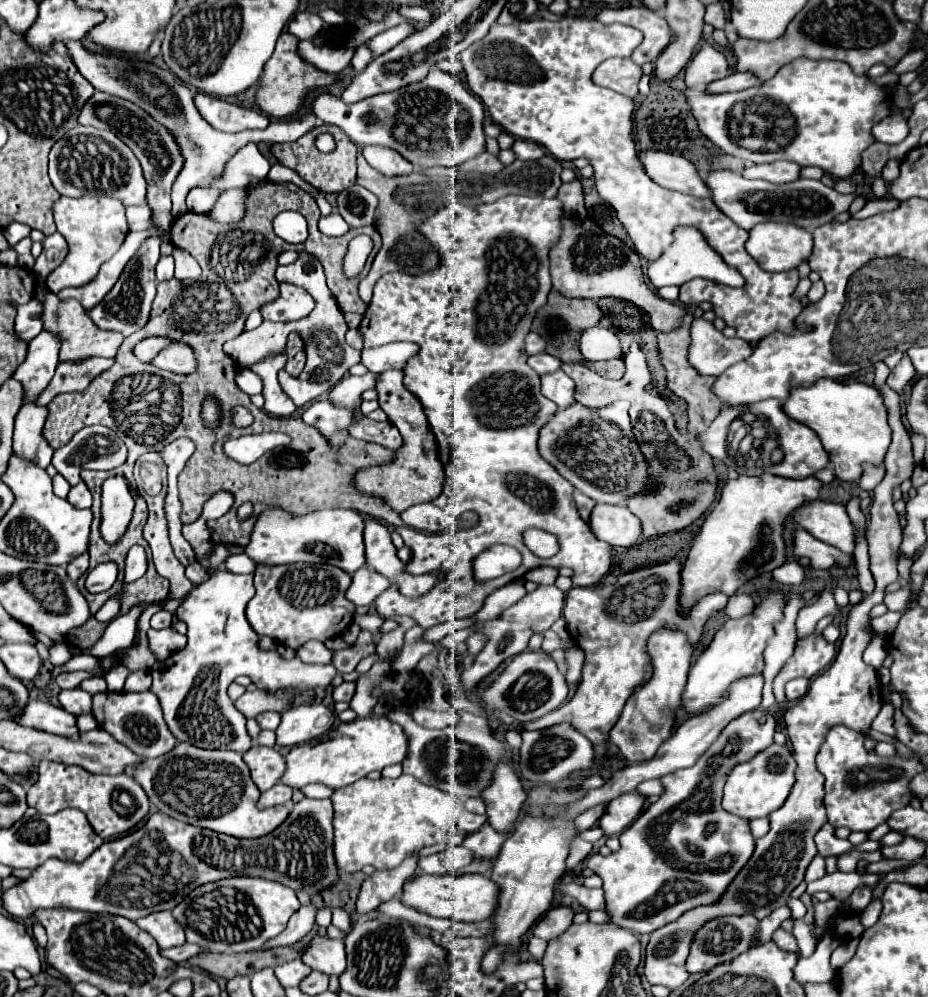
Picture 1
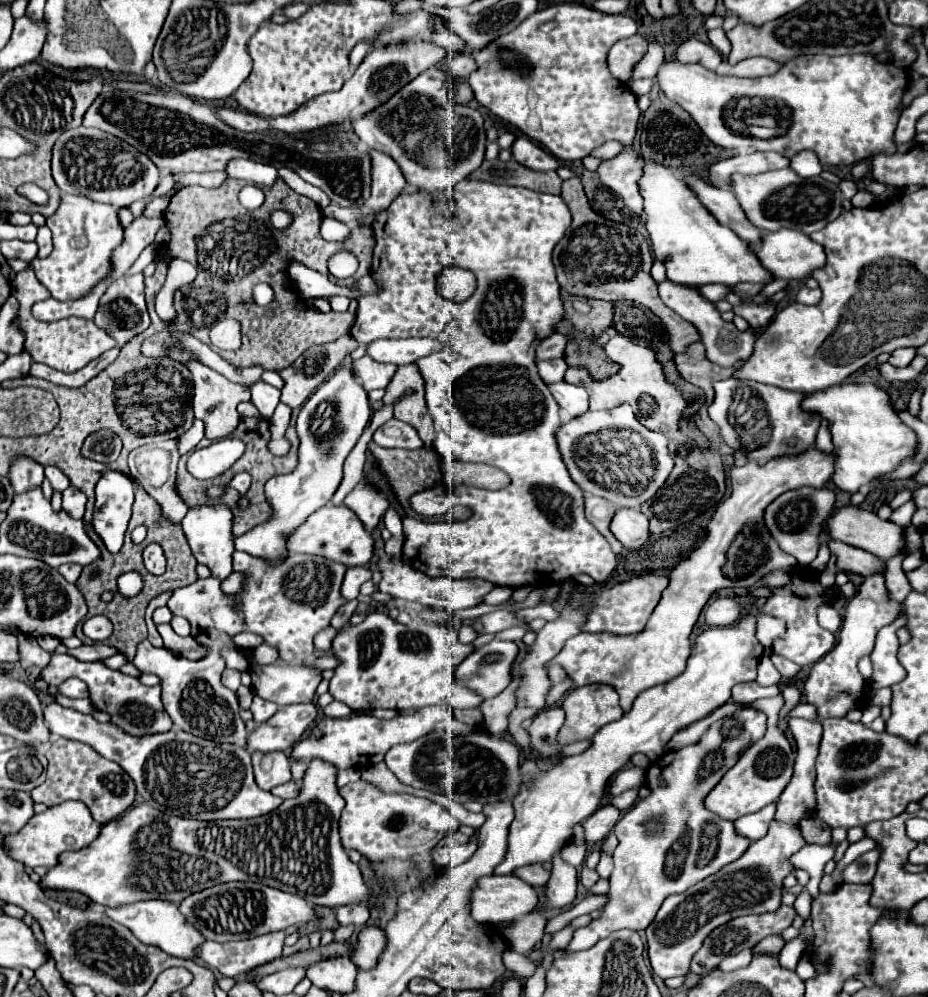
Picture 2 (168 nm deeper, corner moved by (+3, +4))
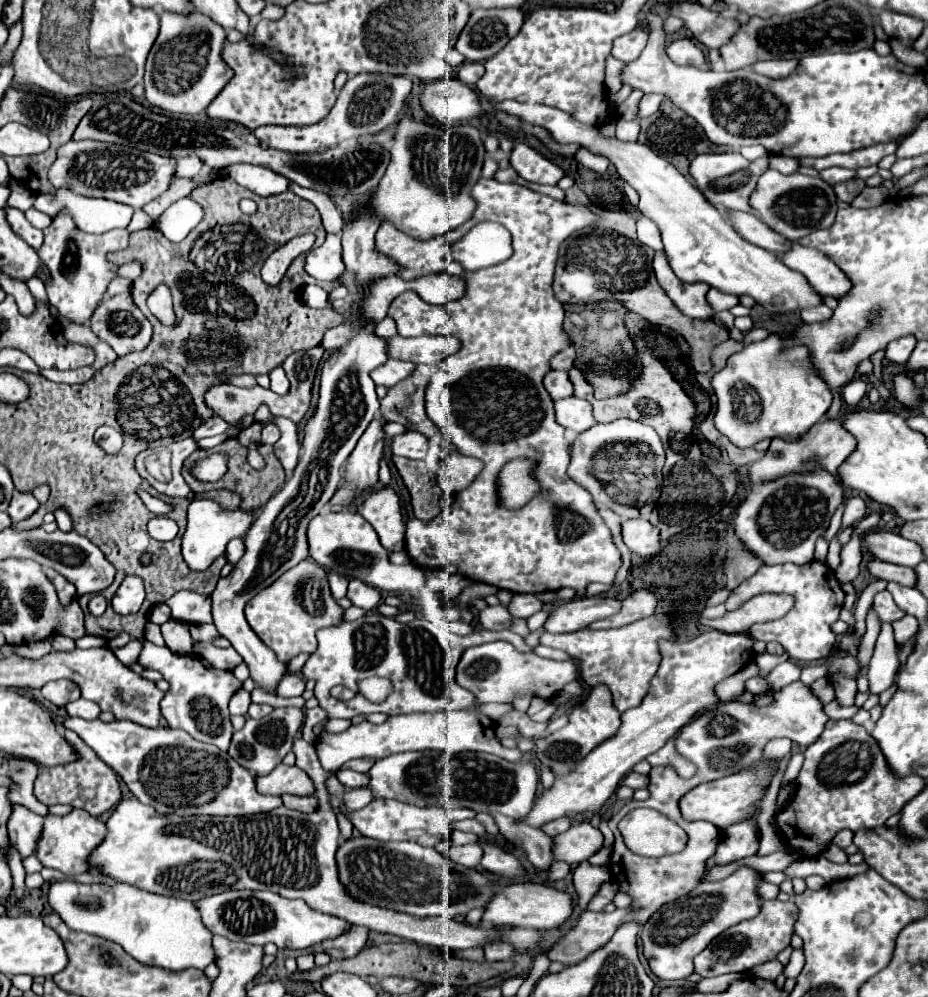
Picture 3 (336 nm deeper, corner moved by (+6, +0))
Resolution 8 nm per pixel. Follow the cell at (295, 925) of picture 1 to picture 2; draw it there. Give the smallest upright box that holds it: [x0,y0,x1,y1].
[197,932,285,976]

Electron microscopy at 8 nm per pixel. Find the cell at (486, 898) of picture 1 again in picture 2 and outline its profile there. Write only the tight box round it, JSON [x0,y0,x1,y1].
[469,876,537,924]

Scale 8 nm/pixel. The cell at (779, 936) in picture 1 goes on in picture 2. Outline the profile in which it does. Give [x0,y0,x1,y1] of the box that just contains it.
[753,936,785,954]

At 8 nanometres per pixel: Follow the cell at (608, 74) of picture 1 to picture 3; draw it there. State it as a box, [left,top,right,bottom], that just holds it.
[612,28,648,62]

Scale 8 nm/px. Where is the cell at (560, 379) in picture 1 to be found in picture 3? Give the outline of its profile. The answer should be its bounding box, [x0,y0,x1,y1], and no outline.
[556,398,596,434]

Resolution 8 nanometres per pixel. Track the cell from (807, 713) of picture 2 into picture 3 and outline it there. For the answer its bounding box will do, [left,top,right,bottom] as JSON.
[824,700,858,718]

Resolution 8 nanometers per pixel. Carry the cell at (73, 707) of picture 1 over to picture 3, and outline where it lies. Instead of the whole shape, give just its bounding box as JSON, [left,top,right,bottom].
[40,680,80,706]

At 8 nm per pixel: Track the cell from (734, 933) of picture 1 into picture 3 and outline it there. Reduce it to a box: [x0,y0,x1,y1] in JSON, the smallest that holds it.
[694,900,798,978]

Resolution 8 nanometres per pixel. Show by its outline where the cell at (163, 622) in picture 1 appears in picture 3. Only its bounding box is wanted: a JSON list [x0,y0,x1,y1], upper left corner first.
[150,604,170,624]

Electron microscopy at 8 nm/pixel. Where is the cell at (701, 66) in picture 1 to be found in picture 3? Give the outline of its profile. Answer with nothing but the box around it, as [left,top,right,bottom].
[666,38,706,68]

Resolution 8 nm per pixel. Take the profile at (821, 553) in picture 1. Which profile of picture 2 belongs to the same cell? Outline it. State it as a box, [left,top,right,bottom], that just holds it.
[825,540,885,576]

